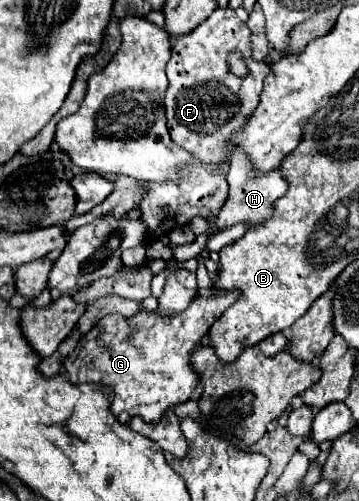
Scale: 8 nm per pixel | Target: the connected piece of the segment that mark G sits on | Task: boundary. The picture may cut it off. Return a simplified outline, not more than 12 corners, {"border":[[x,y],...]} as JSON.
{"border":[[239,291],[183,313],[105,317],[63,367],[111,385],[111,413],[159,421],[189,401],[197,341]]}

